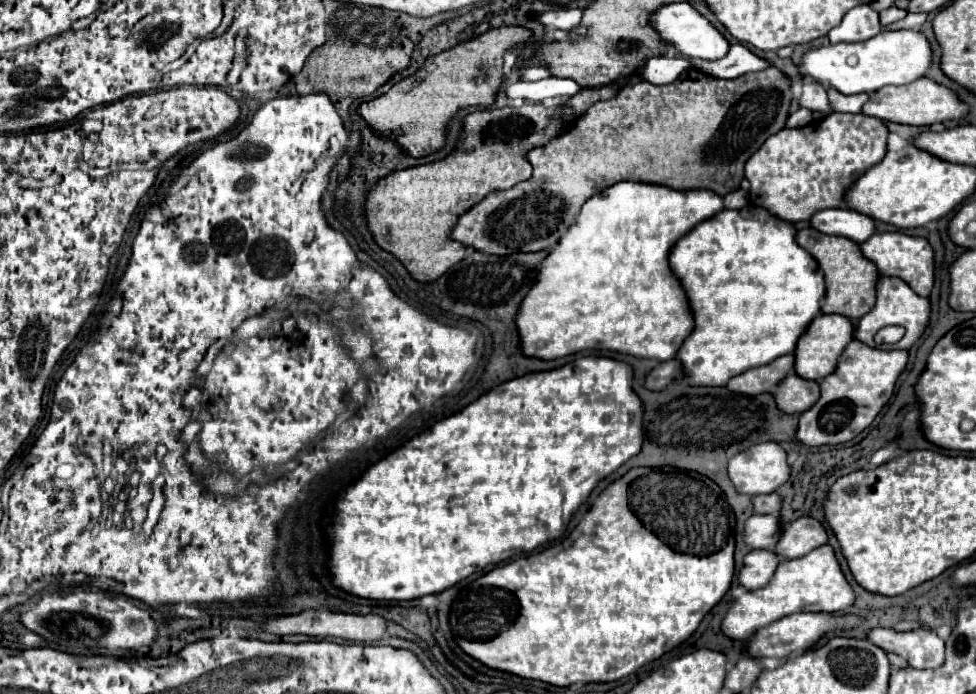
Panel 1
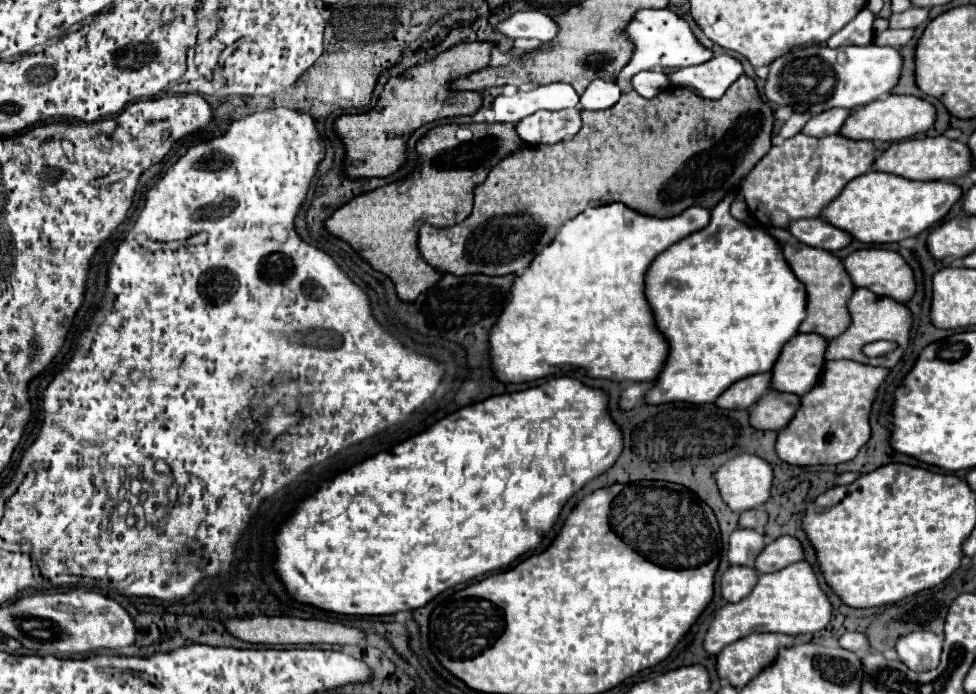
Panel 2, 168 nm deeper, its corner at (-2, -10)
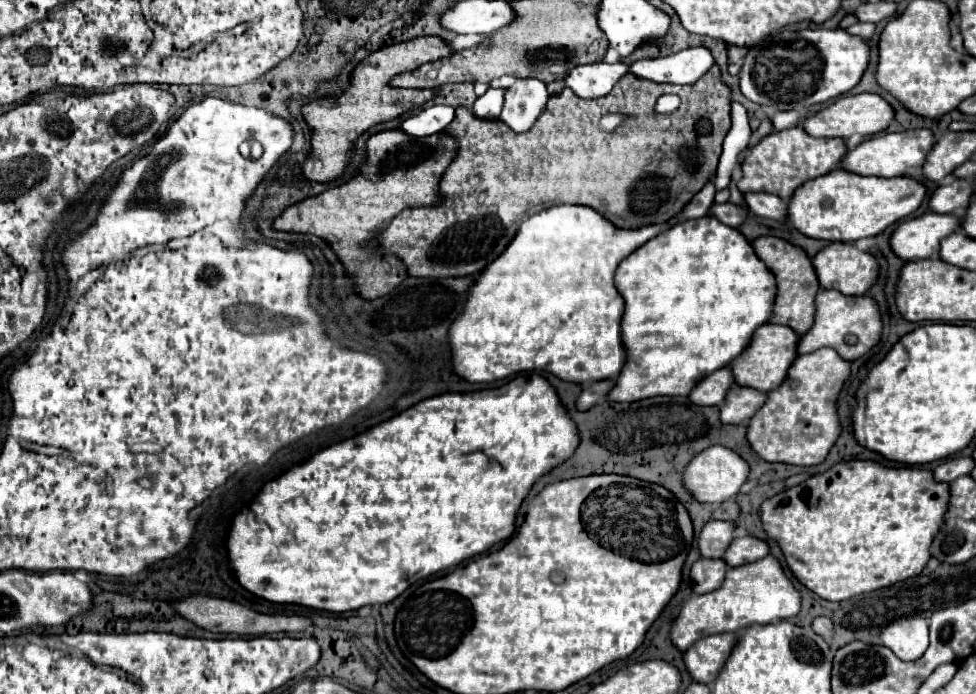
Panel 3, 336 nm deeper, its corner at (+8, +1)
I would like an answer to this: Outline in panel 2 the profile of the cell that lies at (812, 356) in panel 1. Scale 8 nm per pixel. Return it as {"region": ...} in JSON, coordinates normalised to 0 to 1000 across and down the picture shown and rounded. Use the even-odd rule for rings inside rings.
{"region":[[[835,478],[813,484],[792,527],[790,559],[798,565],[813,565],[817,571],[835,559],[843,524],[847,522],[847,496],[849,490],[843,490]]]}

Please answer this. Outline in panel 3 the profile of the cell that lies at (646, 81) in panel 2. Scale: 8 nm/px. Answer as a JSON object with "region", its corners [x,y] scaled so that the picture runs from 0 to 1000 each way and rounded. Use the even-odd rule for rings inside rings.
{"region":[[[618,88],[606,94],[591,94],[579,111],[579,125],[587,128],[591,140],[612,143],[612,140],[620,140],[640,105],[644,105],[644,97],[636,88],[628,94]]]}

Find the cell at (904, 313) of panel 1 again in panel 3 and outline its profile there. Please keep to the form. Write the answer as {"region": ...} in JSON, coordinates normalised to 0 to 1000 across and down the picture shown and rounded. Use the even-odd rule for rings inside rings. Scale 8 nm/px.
{"region":[[[841,416],[835,428],[835,465],[825,483],[819,486],[817,512],[833,509],[841,500],[851,500],[862,512],[862,517],[876,520],[878,514],[886,512],[894,497],[899,497],[899,491],[903,486],[903,477],[905,477],[905,465],[903,465],[903,457],[901,457],[901,442],[894,431],[890,431],[886,425],[866,428],[856,416],[853,419]],[[868,483],[876,483],[878,494],[868,497],[868,491],[866,491]]]}

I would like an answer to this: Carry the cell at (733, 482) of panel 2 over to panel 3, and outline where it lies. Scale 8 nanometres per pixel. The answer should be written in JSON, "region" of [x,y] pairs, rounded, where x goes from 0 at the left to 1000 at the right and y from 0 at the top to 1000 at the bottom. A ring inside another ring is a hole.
{"region":[[[731,641],[718,650],[714,659],[710,659],[710,664],[706,664],[700,682],[700,702],[716,725],[741,725],[757,710],[759,699],[765,693],[765,684],[767,684],[767,670],[753,650],[741,641]]]}

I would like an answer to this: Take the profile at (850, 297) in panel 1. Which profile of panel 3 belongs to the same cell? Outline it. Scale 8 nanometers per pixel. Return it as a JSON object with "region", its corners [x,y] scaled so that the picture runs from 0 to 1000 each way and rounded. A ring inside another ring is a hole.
{"region":[[[776,341],[769,350],[772,362],[776,365],[776,370],[786,382],[788,390],[792,390],[794,405],[796,405],[796,428],[794,428],[794,439],[792,439],[792,457],[788,460],[788,465],[798,465],[798,468],[806,468],[810,471],[815,480],[823,483],[831,474],[833,468],[833,454],[835,454],[835,422],[839,419],[839,405],[835,396],[835,388],[831,382],[831,373],[825,367],[823,359],[796,344],[796,341]]]}

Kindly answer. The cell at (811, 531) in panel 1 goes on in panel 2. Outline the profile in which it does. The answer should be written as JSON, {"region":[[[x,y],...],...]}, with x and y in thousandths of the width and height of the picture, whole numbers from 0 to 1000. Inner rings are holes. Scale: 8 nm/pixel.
{"region":[[[800,772],[784,787],[784,793],[774,807],[774,821],[778,827],[796,824],[825,804],[823,784],[815,772]]]}

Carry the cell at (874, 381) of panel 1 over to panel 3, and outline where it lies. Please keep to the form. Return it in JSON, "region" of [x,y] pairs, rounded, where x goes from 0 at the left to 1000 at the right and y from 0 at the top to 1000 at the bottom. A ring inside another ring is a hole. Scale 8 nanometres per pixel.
{"region":[[[837,503],[829,512],[819,512],[810,523],[802,552],[786,566],[784,584],[769,601],[765,612],[765,635],[769,647],[788,667],[843,667],[862,621],[856,578],[868,543],[870,523],[853,503]]]}

